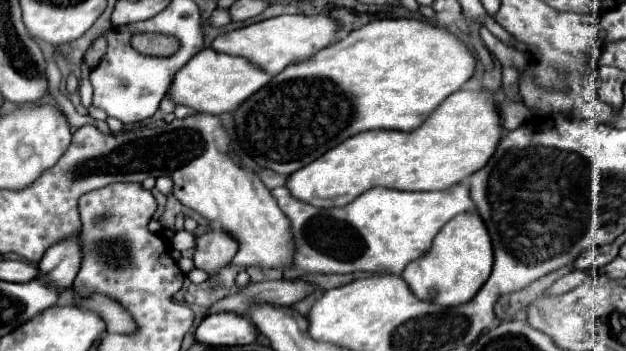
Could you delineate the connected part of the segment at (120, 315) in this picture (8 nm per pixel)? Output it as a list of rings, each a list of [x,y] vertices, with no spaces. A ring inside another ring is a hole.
[[[92,295],[88,299],[76,301],[76,305],[82,305],[84,309],[98,313],[106,321],[108,331],[112,331],[112,333],[132,333],[132,331],[136,331],[136,325],[132,321],[132,317],[128,315],[128,311],[118,301],[114,301],[110,297]]]

